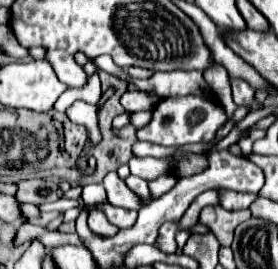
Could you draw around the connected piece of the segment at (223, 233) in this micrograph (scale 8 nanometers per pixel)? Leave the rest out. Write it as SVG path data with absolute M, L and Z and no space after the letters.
M208 205L200 213L200 223L206 225L216 235L220 245L224 245L224 247L228 247L232 243L234 229L240 223L244 223L246 219L250 219L250 211L248 209L226 211L220 205Z

